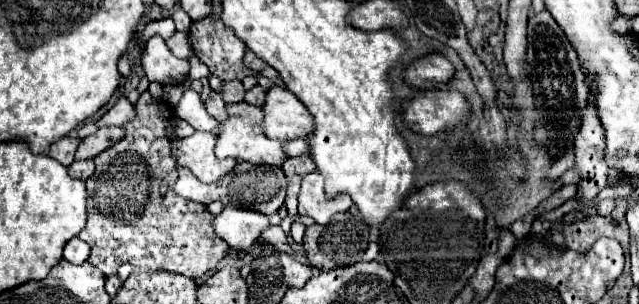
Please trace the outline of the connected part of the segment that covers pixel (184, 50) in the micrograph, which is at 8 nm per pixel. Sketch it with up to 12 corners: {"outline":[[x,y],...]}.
{"outline":[[174,33],[166,41],[174,55],[192,57],[186,33]]}

